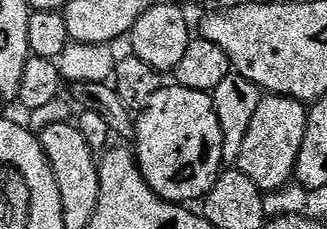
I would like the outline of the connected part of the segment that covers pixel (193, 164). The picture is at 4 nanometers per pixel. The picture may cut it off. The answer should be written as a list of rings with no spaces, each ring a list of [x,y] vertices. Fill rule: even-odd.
[[[175,85],[161,86],[154,97],[139,112],[140,120],[136,123],[136,147],[134,154],[140,165],[140,173],[144,182],[155,195],[177,205],[192,205],[192,202],[203,200],[208,190],[216,183],[220,176],[222,164],[226,159],[224,134],[218,121],[218,113],[214,109],[211,94],[206,91],[194,91]]]

